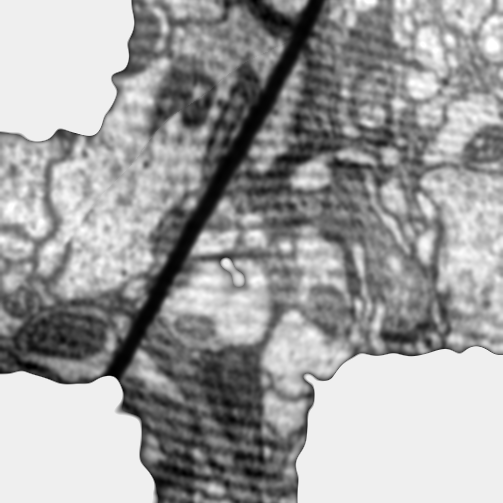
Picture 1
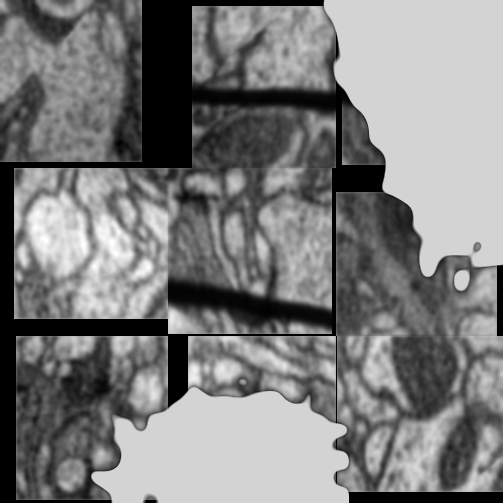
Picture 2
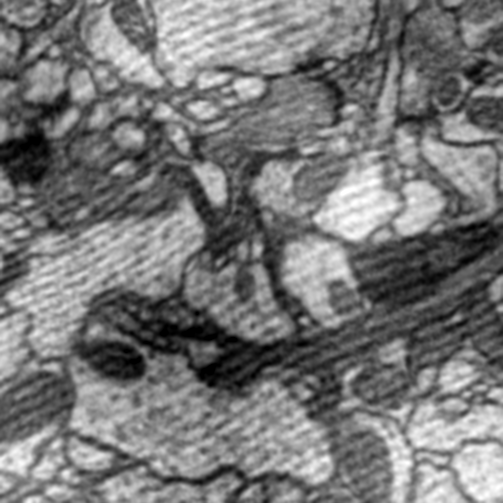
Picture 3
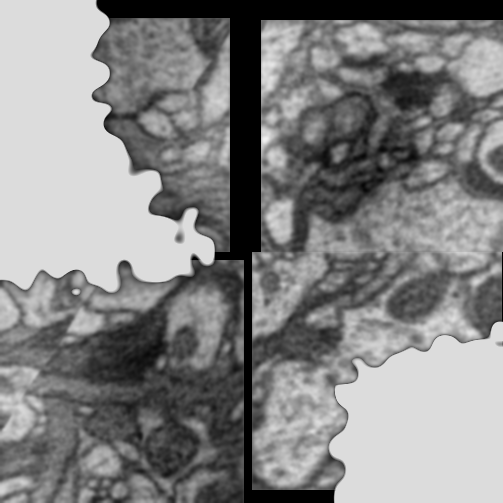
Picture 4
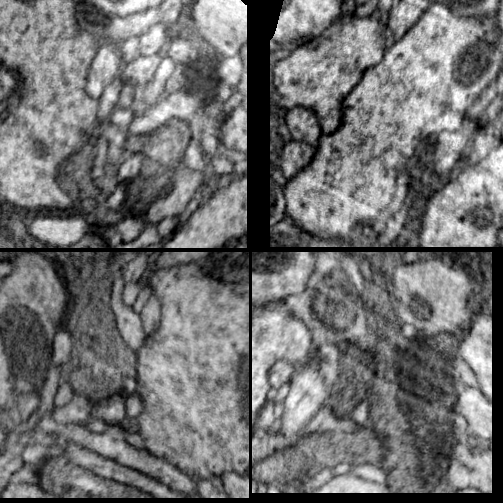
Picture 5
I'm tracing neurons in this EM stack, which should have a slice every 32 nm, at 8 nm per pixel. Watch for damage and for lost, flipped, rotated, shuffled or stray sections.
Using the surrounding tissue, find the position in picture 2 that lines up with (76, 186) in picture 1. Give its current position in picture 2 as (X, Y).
(244, 15)

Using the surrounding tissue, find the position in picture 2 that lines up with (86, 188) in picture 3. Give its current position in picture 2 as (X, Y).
(41, 424)

